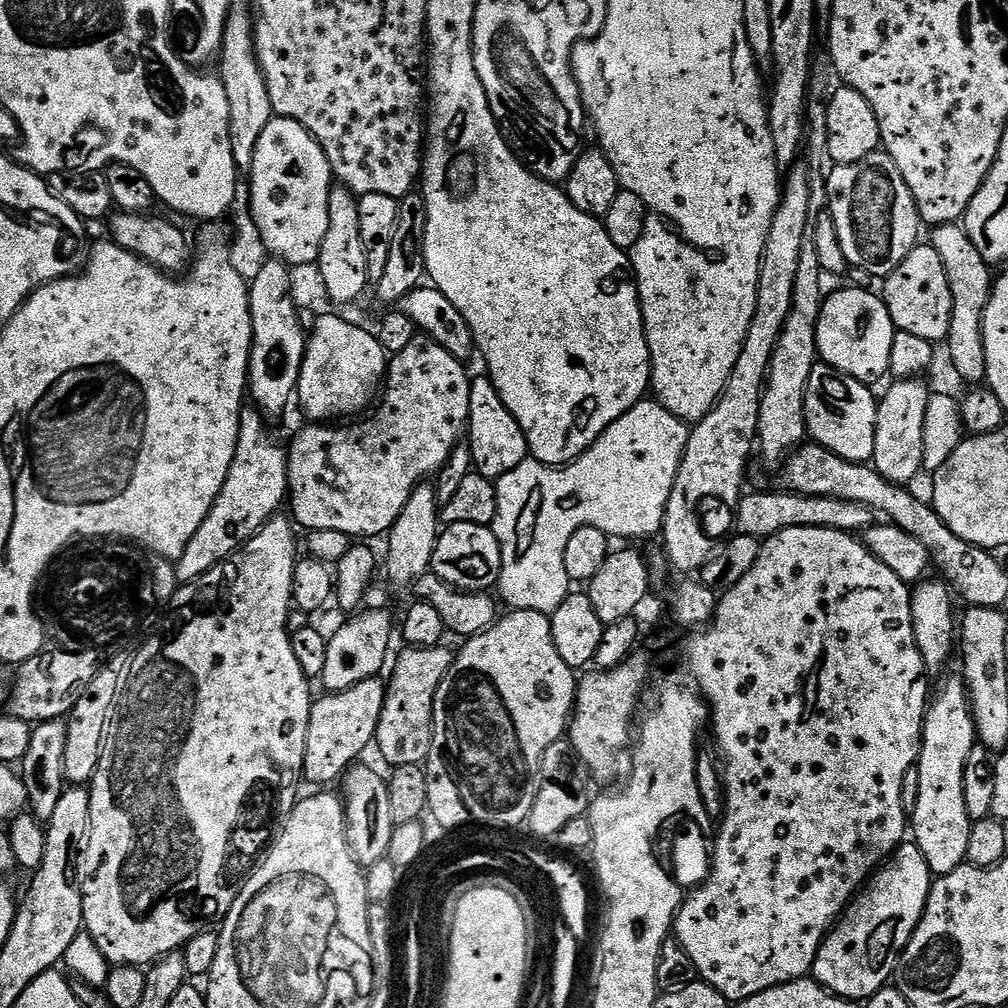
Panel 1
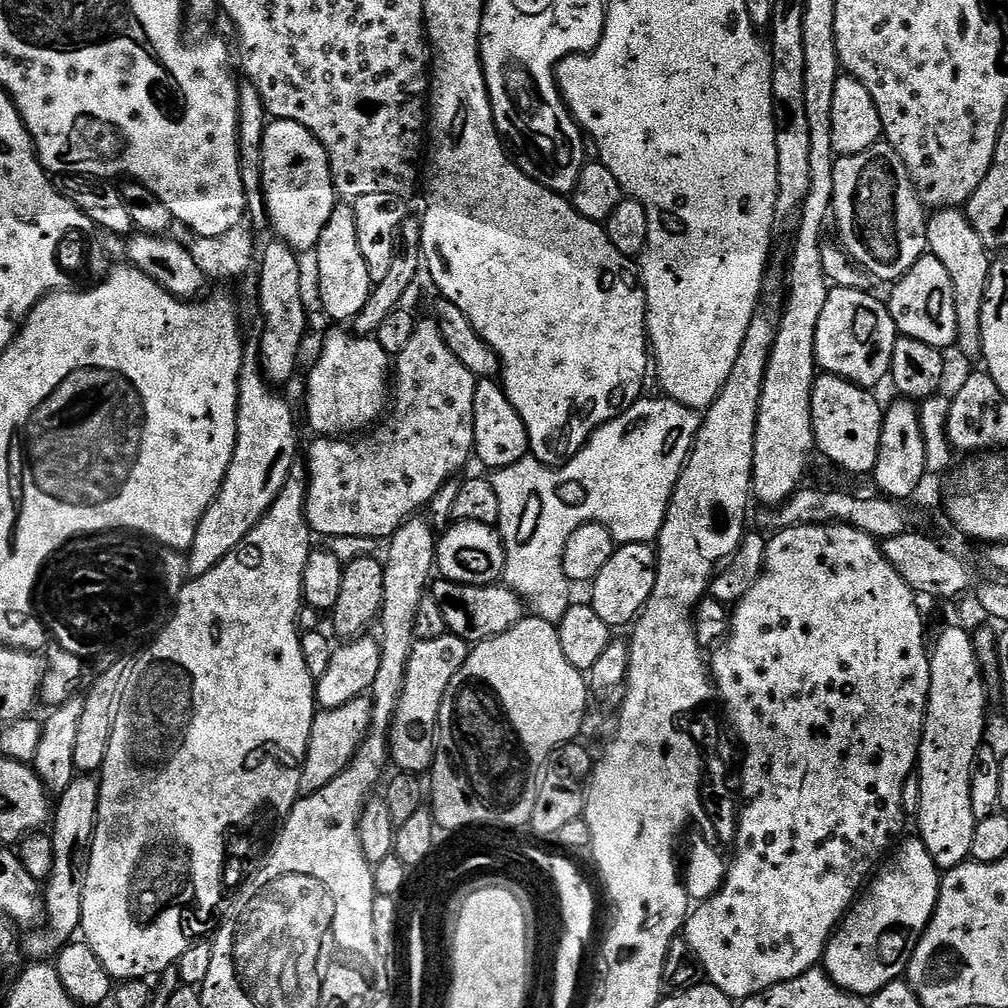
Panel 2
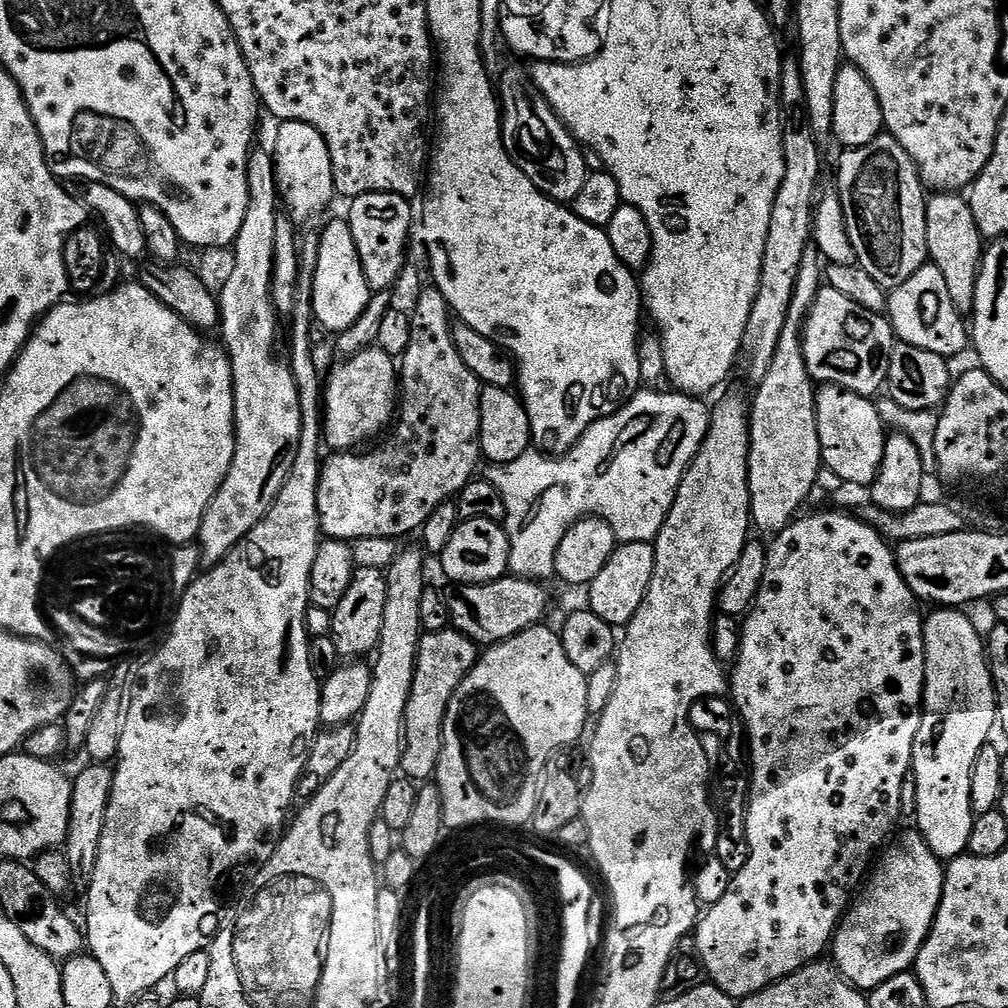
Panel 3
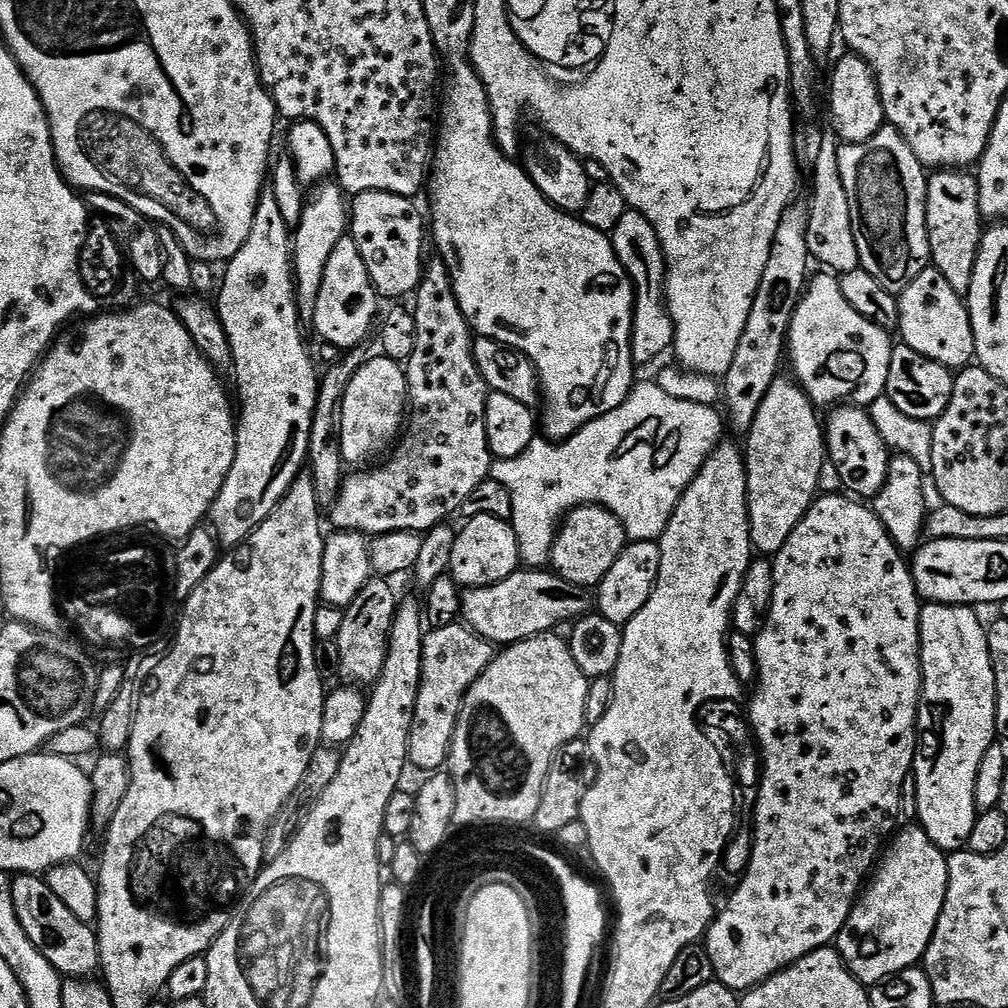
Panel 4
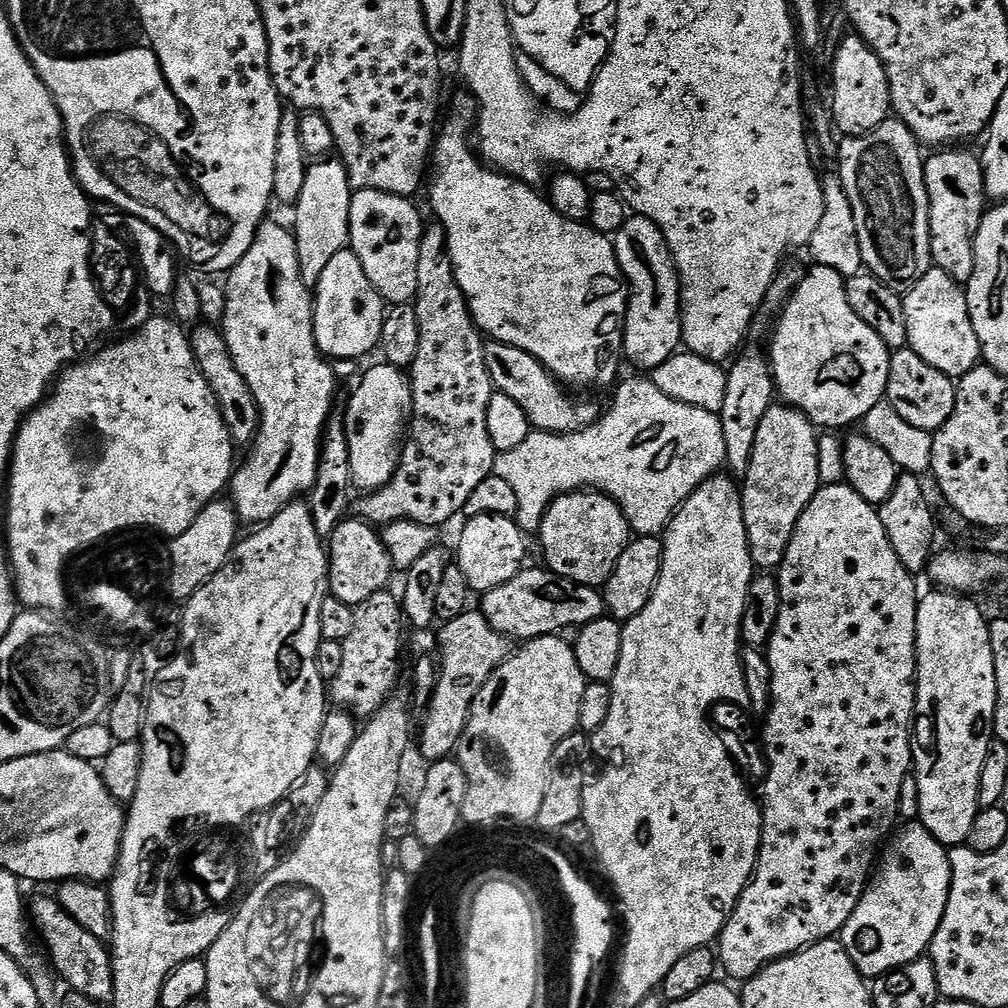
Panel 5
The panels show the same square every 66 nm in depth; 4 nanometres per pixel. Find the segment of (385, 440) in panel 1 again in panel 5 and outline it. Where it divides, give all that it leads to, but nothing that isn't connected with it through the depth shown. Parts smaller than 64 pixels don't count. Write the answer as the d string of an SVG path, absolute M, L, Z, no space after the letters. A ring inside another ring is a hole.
M438 222L429 223L420 235L418 246L418 290L414 301L418 318L418 354L410 369L412 385L412 414L410 436L412 441L403 445L398 456L396 473L386 486L363 497L359 515L373 526L409 520L429 526L441 526L463 513L466 498L474 494L478 482L493 475L492 464L498 455L486 430L486 410L494 395L492 379L486 370L484 357L485 337L468 313L468 301L456 281L448 253L448 239L444 227Z

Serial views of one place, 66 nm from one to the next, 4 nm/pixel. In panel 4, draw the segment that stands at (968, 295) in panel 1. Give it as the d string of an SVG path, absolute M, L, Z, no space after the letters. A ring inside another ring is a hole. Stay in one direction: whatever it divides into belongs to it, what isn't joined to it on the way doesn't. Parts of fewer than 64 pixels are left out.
M964 170L933 171L928 176L926 194L926 230L932 255L931 267L937 268L942 278L946 278L946 282L950 282L950 286L961 294L970 290L980 249L980 238L986 231L978 202L980 186L977 177L967 176L968 174Z

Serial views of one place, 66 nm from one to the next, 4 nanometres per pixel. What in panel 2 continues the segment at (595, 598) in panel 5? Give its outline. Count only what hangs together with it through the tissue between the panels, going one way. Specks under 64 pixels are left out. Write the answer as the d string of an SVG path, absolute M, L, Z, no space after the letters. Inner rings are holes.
M436 578L431 581L430 595L438 602L442 618L446 618L448 632L462 638L470 646L481 644L486 638L494 638L510 626L514 626L526 615L525 601L520 595L503 583L495 584L459 584L453 580Z

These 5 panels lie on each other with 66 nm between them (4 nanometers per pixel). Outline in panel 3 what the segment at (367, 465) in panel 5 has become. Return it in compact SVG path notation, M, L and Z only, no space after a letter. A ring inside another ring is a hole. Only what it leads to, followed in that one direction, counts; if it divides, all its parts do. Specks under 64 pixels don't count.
M371 346L336 366L328 376L328 384L326 380L322 388L322 440L332 450L352 450L363 445L360 443L368 435L383 433L393 423L398 408L398 364L379 346Z

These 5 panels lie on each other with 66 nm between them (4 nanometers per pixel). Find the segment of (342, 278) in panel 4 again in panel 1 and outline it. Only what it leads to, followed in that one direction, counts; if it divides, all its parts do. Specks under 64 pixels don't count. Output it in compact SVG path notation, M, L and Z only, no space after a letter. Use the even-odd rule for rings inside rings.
M333 187L328 203L328 213L330 214L330 226L326 238L322 238L318 265L333 305L352 304L363 294L364 288L369 287L366 250L362 250L362 238L358 230L357 197L353 196L348 188Z

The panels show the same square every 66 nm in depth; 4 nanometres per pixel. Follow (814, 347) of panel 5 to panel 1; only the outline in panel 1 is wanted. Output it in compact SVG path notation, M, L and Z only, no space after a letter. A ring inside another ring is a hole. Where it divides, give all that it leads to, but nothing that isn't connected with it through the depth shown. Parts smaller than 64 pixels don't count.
M845 286L840 292L831 293L820 305L820 317L816 323L816 350L823 363L834 366L850 378L872 386L875 385L875 380L889 375L890 346L894 346L897 331L896 323L890 318L887 306L877 293L875 296L864 288Z

